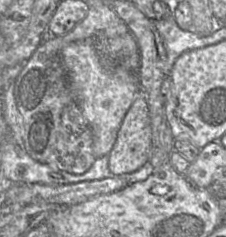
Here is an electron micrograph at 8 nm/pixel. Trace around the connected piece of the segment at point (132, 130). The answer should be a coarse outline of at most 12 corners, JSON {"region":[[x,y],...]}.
{"region":[[143,91],[127,111],[108,155],[111,175],[150,162]]}

